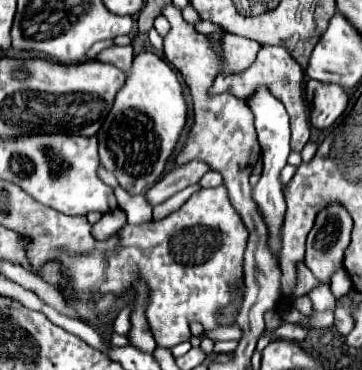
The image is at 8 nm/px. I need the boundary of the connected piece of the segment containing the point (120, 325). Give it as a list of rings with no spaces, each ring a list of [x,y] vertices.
[[[129,307],[124,308],[116,317],[114,322],[114,330],[118,334],[127,335],[131,328],[130,321],[131,310]]]

